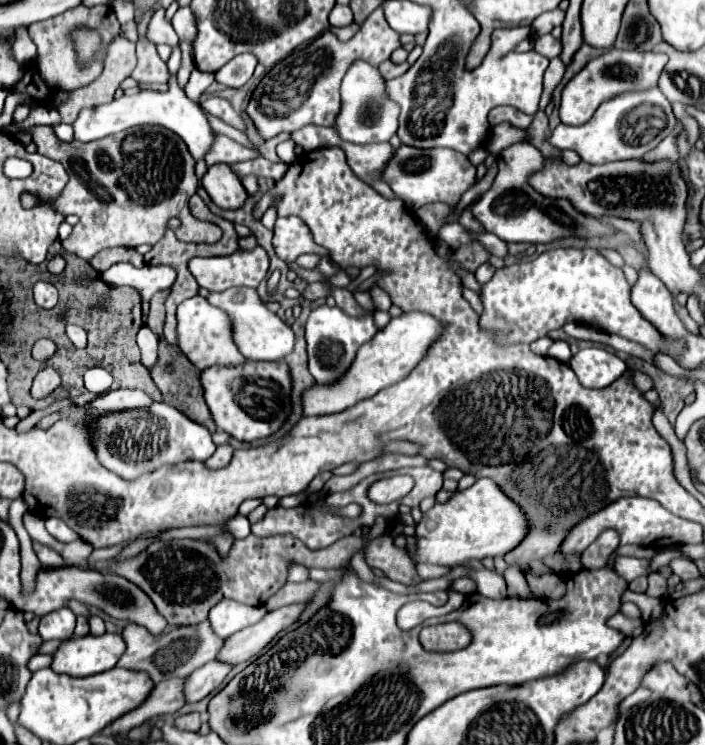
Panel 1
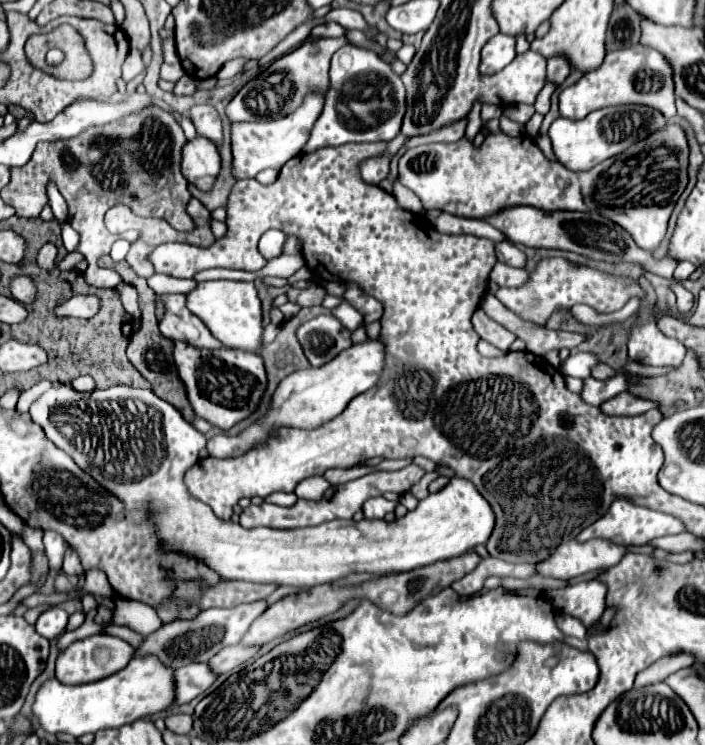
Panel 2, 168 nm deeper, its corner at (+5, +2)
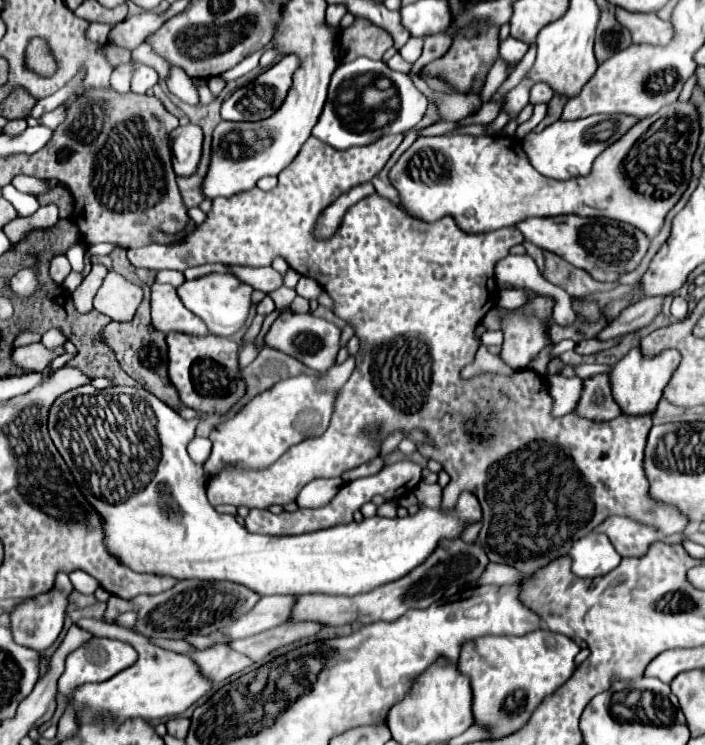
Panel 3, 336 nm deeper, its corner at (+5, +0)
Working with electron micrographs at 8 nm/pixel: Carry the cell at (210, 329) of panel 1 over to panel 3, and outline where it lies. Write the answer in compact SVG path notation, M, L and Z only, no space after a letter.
M161 283L151 285L151 319L155 329L163 333L169 331L181 331L189 335L209 333L205 323L181 303L173 285Z

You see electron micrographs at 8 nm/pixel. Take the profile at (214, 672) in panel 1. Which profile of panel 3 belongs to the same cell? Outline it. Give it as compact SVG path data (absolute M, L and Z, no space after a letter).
M303 621L303 623L287 623L287 625L279 625L273 627L269 631L263 631L259 635L247 637L247 639L237 639L231 643L231 647L235 651L243 651L245 655L249 655L251 659L259 661L263 657L267 657L269 653L273 653L279 647L291 645L303 637L311 637L315 633L319 633L323 629L321 623L315 621Z

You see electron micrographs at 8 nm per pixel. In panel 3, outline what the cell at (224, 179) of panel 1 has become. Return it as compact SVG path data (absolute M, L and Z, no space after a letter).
M197 125L177 127L171 133L171 151L173 151L173 169L181 177L189 177L195 173L199 157L201 157L203 133Z

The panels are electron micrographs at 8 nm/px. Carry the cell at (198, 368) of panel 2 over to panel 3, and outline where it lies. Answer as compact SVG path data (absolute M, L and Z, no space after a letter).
M179 331L167 333L169 345L169 379L177 389L181 403L201 413L227 413L235 401L245 393L241 369L237 363L239 345L217 335L183 335Z

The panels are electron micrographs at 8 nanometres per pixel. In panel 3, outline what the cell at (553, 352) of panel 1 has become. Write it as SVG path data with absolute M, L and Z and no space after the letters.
M651 297L651 299L643 299L631 307L627 307L611 325L607 325L597 337L599 339L613 339L617 335L625 335L631 331L637 331L641 327L647 327L659 313L663 307L663 299L665 297Z

